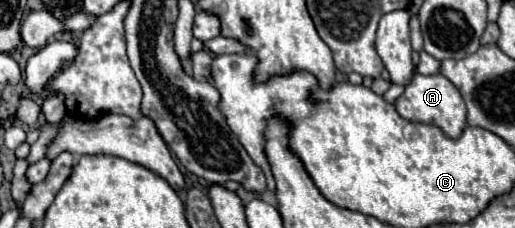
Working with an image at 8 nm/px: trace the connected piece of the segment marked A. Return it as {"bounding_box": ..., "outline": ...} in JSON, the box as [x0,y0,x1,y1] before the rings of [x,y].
{"bounding_box":[395,74,467,138],"outline":[[[415,74],[411,78],[411,82],[405,86],[403,94],[395,100],[395,110],[399,112],[401,118],[411,120],[411,122],[423,122],[423,124],[435,124],[439,126],[447,136],[457,138],[461,134],[461,130],[467,126],[465,118],[467,118],[467,110],[465,110],[465,102],[459,94],[459,90],[441,74],[433,74],[433,76],[425,76],[425,74]]]}

